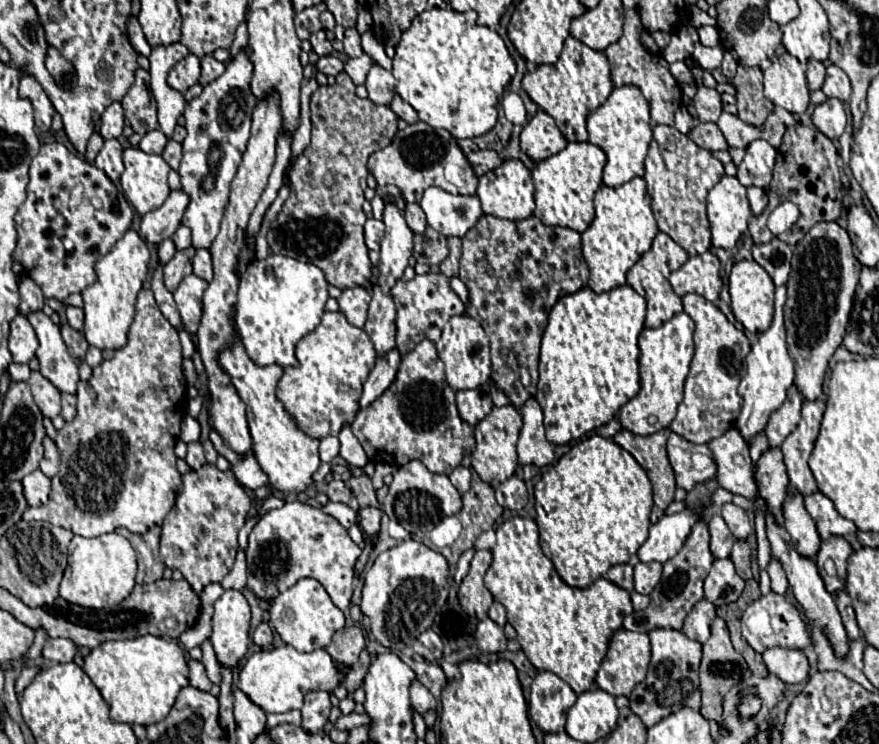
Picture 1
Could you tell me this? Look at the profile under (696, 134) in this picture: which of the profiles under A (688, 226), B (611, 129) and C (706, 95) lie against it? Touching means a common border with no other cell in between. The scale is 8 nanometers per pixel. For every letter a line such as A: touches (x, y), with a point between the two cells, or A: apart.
A: touches (697, 144)
B: apart
C: touches (707, 121)

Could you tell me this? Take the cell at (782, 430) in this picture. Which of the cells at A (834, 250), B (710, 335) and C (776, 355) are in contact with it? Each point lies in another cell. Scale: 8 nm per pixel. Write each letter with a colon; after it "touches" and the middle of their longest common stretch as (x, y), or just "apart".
A: touches (798, 390)
B: apart
C: touches (778, 406)

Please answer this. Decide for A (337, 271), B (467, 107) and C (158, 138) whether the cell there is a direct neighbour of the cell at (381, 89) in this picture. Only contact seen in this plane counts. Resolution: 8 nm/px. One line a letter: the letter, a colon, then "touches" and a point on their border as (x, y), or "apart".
A: touches (376, 102)
B: touches (395, 80)
C: apart

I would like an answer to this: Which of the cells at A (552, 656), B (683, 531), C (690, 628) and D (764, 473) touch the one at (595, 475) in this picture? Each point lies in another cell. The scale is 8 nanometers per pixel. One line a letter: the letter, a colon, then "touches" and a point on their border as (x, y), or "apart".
A: touches (553, 563)
B: touches (644, 540)
C: apart
D: apart

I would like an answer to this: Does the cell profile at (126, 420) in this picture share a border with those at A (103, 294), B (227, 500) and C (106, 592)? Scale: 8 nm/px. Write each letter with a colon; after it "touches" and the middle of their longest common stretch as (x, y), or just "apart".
A: touches (131, 323)
B: touches (175, 500)
C: touches (94, 536)

